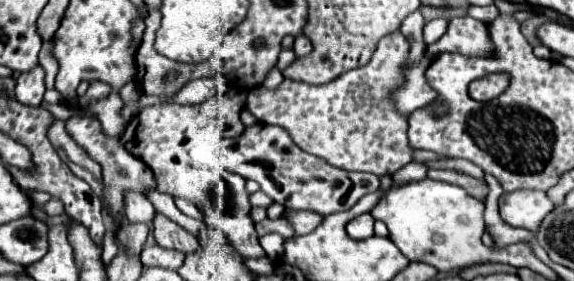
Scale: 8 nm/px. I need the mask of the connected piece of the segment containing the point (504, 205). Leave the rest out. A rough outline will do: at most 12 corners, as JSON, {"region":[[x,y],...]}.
{"region":[[544,192],[500,196],[502,220],[538,230],[554,210]]}

